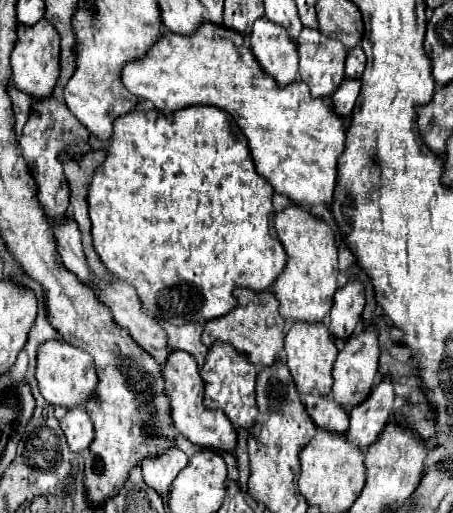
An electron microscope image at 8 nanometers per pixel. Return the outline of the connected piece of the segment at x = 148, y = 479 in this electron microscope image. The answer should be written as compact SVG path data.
M170 447L156 457L146 457L142 461L144 483L156 489L160 495L168 495L170 483L186 465L188 465L188 457L178 447Z

